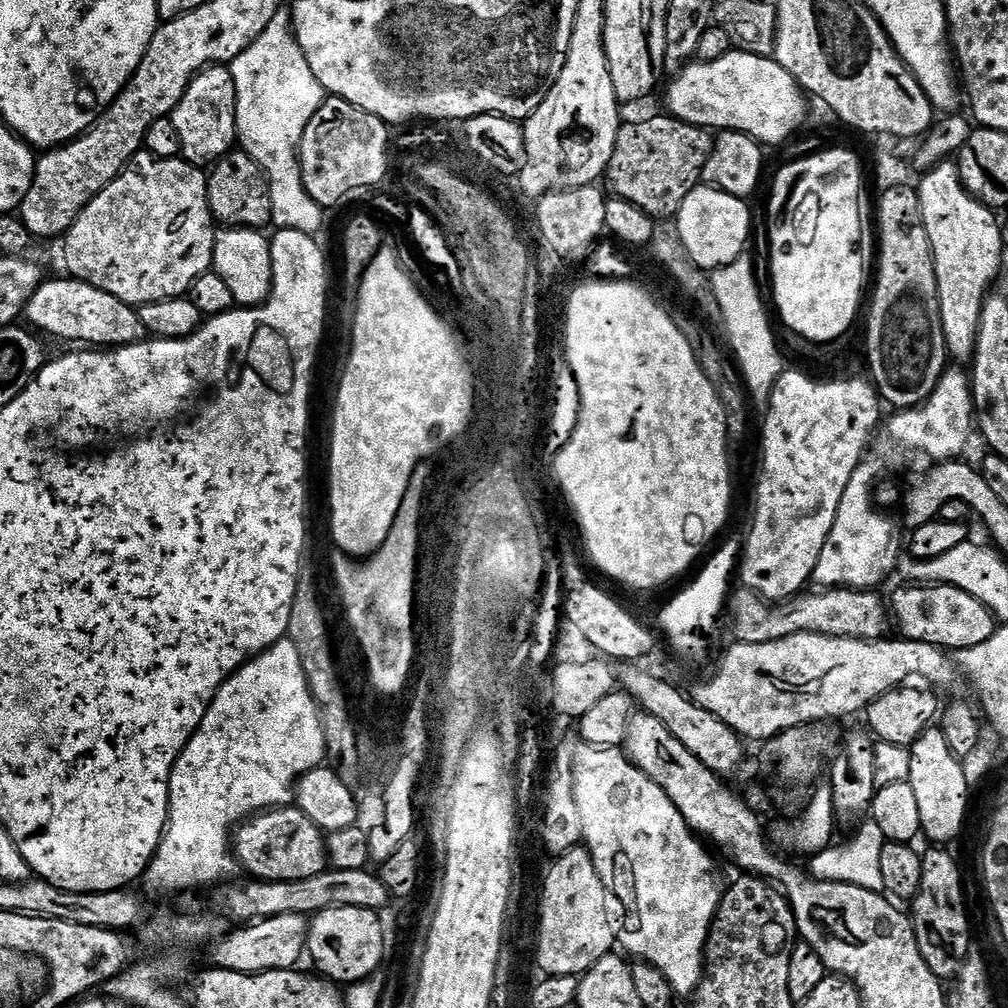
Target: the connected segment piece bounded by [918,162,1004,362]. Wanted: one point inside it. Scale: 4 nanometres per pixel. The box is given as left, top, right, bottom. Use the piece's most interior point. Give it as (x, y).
(967, 245)

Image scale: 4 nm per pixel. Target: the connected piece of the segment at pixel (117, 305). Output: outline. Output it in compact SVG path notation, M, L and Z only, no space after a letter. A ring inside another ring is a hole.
M45 279L30 298L26 320L28 316L27 323L33 329L41 328L36 330L49 332L60 340L77 340L80 346L99 346L104 350L136 344L149 335L146 326L142 326L139 311L133 305L114 298L114 294L106 294L106 290L90 286L85 280L63 279Z

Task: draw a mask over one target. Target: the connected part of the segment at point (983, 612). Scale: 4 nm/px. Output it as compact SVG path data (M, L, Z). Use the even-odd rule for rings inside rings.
M929 584L927 586L904 586L890 596L890 616L900 627L899 635L906 640L917 640L923 644L933 644L935 648L959 650L981 645L998 629L998 621L992 611L978 598L966 594L949 584Z

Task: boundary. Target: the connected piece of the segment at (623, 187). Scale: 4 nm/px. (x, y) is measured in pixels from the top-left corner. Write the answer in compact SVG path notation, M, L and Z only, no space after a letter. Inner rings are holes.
M671 114L663 115L640 120L637 124L625 123L618 134L606 169L606 181L608 180L609 186L612 187L611 195L638 206L646 215L653 218L661 218L660 216L672 218L679 212L682 202L686 202L692 189L701 183L714 139L711 131L697 128L685 120L677 120Z

